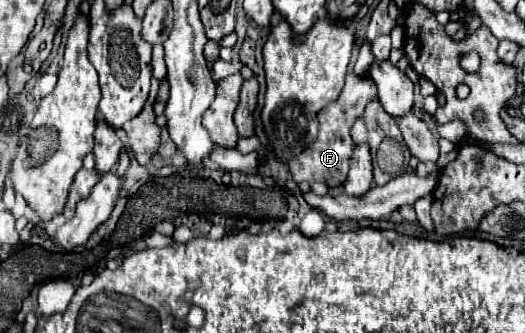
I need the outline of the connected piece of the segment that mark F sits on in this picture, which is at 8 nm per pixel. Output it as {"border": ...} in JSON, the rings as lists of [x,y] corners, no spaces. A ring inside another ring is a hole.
{"border":[[[350,72],[346,76],[346,86],[342,90],[342,98],[338,102],[328,104],[320,114],[318,114],[318,122],[320,122],[320,132],[318,132],[318,140],[314,144],[308,146],[308,150],[290,160],[290,172],[296,184],[300,182],[324,182],[330,188],[332,186],[342,186],[346,180],[346,172],[350,170],[350,156],[356,148],[354,138],[350,134],[354,122],[364,114],[366,106],[378,98],[378,88],[374,84],[374,80],[368,74],[356,74]]]}

